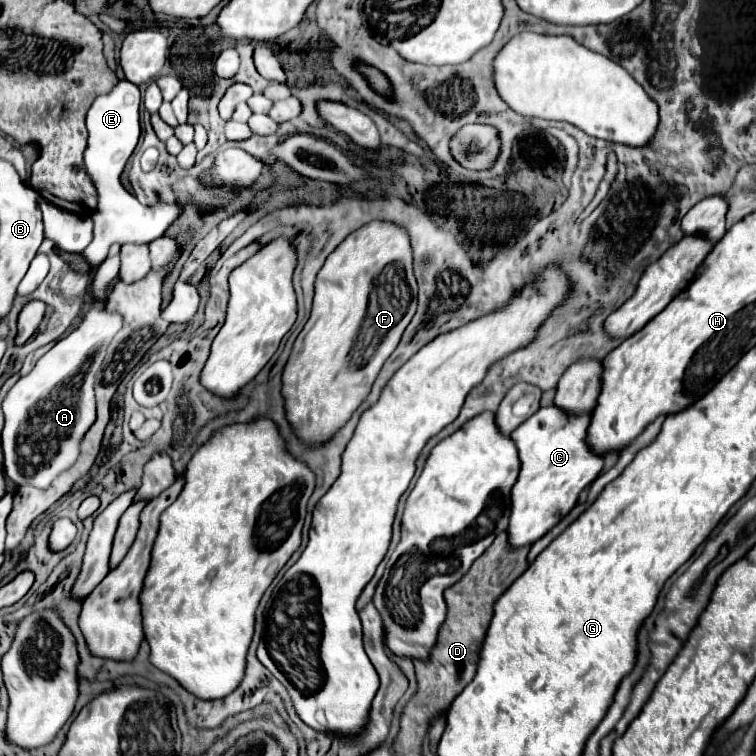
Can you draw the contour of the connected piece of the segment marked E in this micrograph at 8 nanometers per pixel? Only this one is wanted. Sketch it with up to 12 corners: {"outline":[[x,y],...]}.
{"outline":[[121,80],[87,112],[83,164],[97,186],[91,270],[113,244],[165,236],[183,206],[145,206],[119,176],[141,134],[139,88]]}

